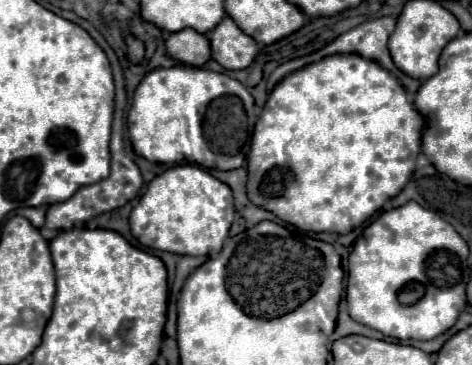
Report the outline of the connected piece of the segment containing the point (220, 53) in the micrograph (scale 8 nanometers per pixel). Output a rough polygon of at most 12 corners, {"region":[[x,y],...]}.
{"region":[[229,16],[207,36],[213,60],[247,68],[259,52]]}

